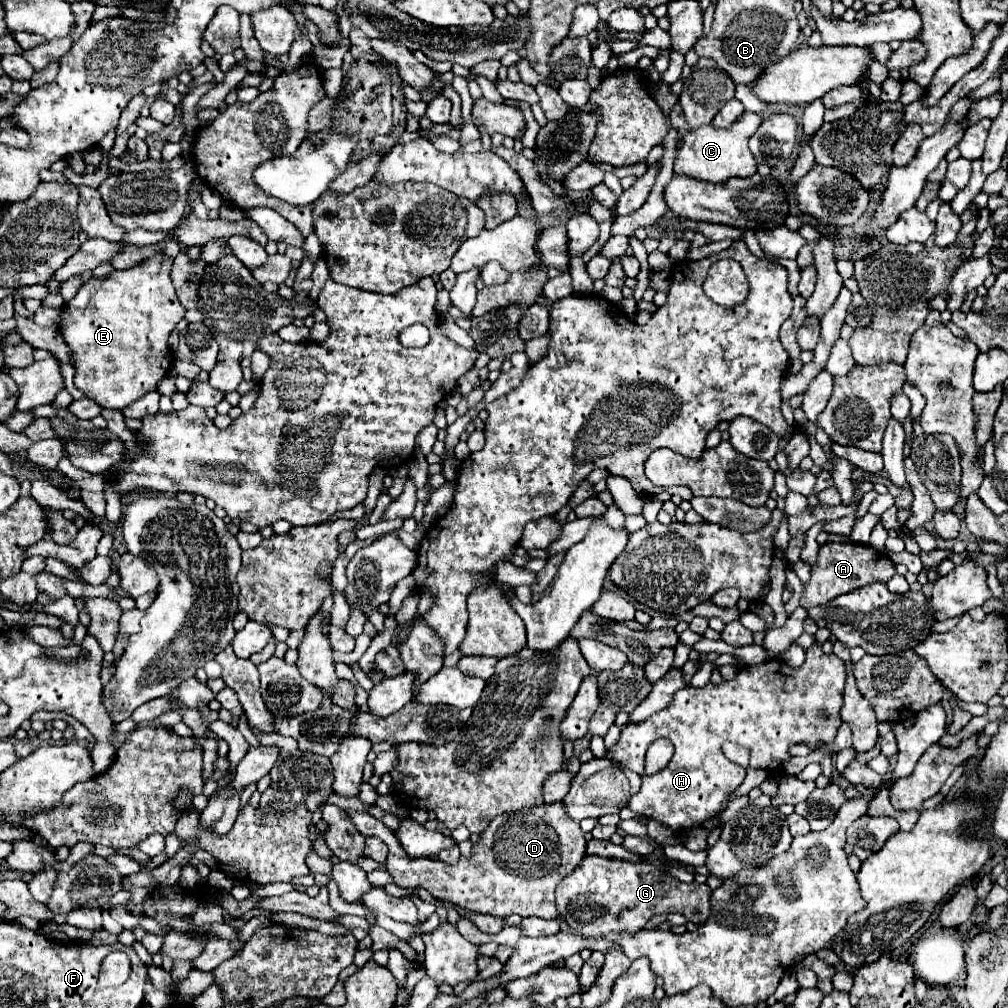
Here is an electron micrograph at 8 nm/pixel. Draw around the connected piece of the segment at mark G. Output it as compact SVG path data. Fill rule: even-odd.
M585 856L581 864L561 880L555 892L559 916L581 936L605 936L609 932L637 932L653 916L679 912L689 922L703 924L711 914L711 888L685 884L669 876L663 866L635 864L617 858Z

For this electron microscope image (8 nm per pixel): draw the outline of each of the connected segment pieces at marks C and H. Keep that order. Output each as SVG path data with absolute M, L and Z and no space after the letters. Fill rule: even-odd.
M743 112L741 120L737 120L737 124L733 124L733 128L729 130L713 128L713 124L707 124L689 132L679 144L673 172L713 184L721 184L733 176L741 176L741 178L753 176L753 172L757 172L757 160L749 152L747 142L753 136L753 132L759 128L759 124L761 124L761 116L757 116L755 112Z
M813 644L807 650L807 658L805 658L803 666L799 666L799 668L791 668L781 660L769 660L769 662L763 662L757 666L739 668L737 676L731 682L723 682L719 686L707 684L705 688L693 688L693 686L681 688L681 692L677 692L677 696L673 696L673 702L669 704L669 708L665 708L665 712L655 712L653 716L649 716L649 720L643 720L641 724L629 722L623 728L617 744L607 748L605 758L615 764L621 764L637 774L643 774L641 790L635 796L631 796L631 800L629 800L629 808L633 812L639 812L651 820L657 820L659 824L671 828L673 832L685 832L689 828L699 826L703 820L713 818L721 810L725 798L735 788L739 788L741 782L745 780L745 768L729 762L723 756L721 744L725 740L731 740L731 742L751 748L749 766L765 768L769 774L781 774L783 762L789 760L787 750L793 744L803 742L811 750L817 750L819 740L831 742L835 738L835 732L841 726L841 718L837 716L837 712L841 710L843 684L845 684L843 660L839 660L835 654L823 654L821 646ZM659 738L671 740L671 744L675 746L675 752L663 770L659 770L653 776L645 776L647 748L649 748L649 744L653 744Z

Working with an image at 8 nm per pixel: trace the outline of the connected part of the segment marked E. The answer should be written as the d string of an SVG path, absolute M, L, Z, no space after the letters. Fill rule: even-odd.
M157 252L135 268L113 270L105 278L91 278L81 286L75 300L61 308L59 330L65 336L65 342L73 348L75 386L89 394L89 398L101 408L123 410L133 400L155 390L157 382L169 372L171 354L167 338L175 330L177 322L185 318L185 308L179 304L171 284L171 266L173 258L165 252Z

